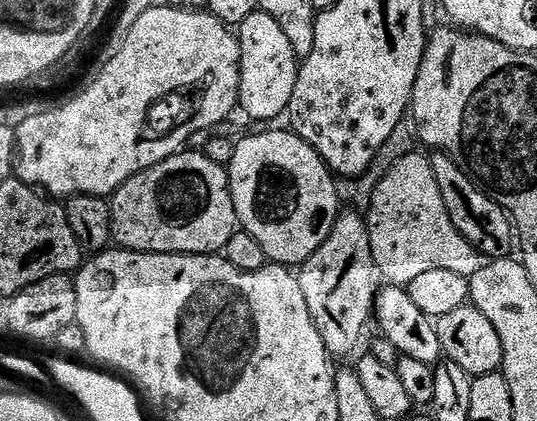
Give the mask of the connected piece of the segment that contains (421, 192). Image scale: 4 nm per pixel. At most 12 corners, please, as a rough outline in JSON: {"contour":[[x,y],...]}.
{"contour":[[431,157],[398,160],[366,211],[379,277],[408,287],[482,255],[454,228]]}

